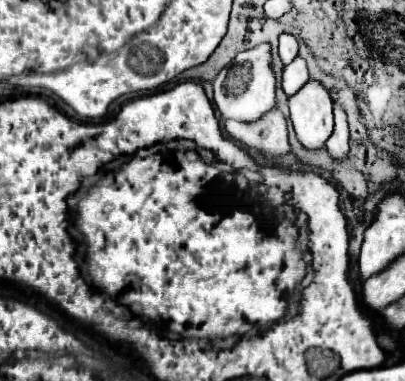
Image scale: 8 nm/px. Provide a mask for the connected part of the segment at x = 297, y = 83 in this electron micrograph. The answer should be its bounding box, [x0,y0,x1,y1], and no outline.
[282,55,310,95]

